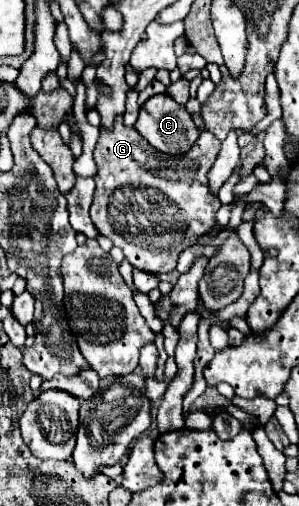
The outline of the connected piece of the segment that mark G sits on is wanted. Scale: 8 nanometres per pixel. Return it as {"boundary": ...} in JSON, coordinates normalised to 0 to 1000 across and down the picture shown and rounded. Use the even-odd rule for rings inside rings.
{"boundary":[[[385,229],[378,253],[338,253],[324,289],[318,289],[318,324],[324,324],[324,344],[318,344],[318,383],[311,383],[311,403],[304,403],[304,435],[318,443],[318,451],[358,466],[378,486],[405,490],[418,502],[418,514],[438,518],[445,530],[478,534],[492,542],[552,542],[572,538],[592,522],[592,506],[632,490],[652,474],[652,466],[666,462],[692,462],[712,447],[719,447],[719,423],[739,411],[739,395],[699,375],[699,356],[692,344],[732,304],[739,281],[706,265],[706,261],[672,261],[672,269],[659,273],[659,281],[645,285],[645,292],[625,304],[599,304],[599,308],[565,308],[545,304],[532,296],[518,296],[512,289],[498,289],[498,281],[452,257],[452,253],[425,253],[411,245],[405,229]],[[485,372],[512,372],[518,379],[538,383],[538,391],[559,395],[559,407],[592,407],[605,423],[619,423],[625,431],[625,447],[605,455],[572,455],[572,451],[485,451],[485,419],[505,419],[505,395],[492,407],[485,395]]]}

